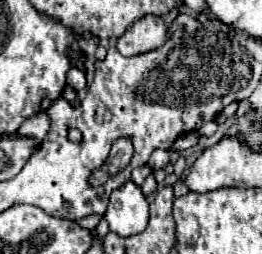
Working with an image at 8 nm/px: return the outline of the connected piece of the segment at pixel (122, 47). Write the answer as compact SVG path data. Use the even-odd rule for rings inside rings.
M146 16L142 20L134 22L134 26L130 26L126 30L126 34L122 34L118 38L116 48L124 56L152 52L166 42L166 32L168 32L168 28L160 16Z

